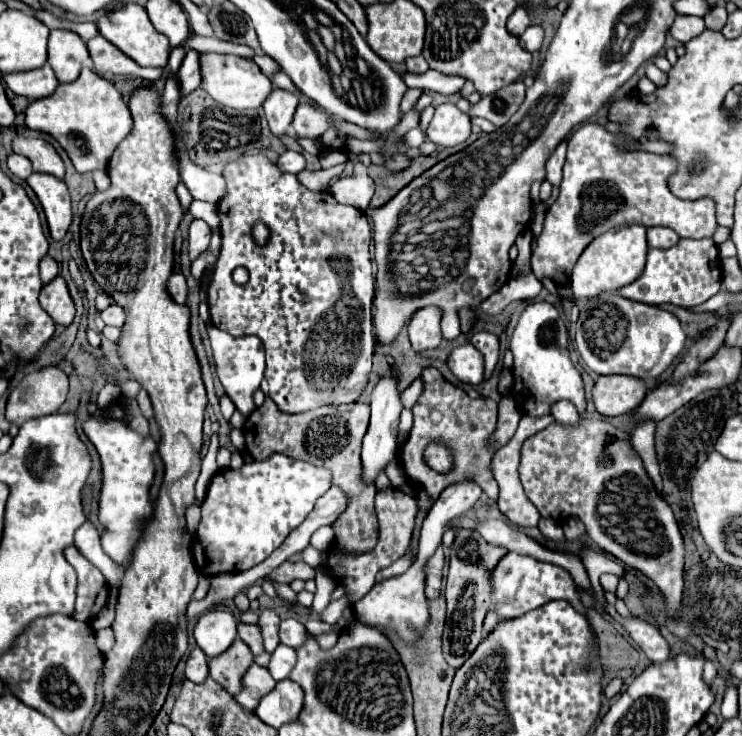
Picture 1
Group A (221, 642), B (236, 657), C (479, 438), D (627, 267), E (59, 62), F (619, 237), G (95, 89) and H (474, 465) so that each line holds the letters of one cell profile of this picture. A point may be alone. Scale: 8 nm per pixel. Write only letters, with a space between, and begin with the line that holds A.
A
B
C H
D F
E
G

